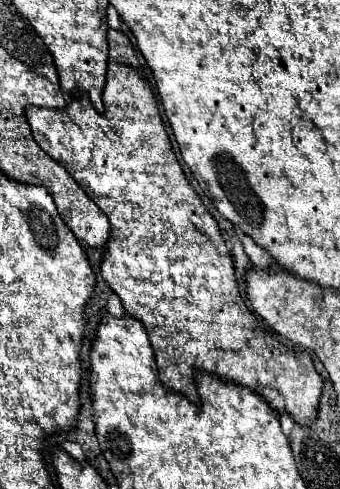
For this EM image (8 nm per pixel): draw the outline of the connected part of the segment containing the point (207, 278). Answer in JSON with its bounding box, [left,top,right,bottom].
[26,29,324,425]

